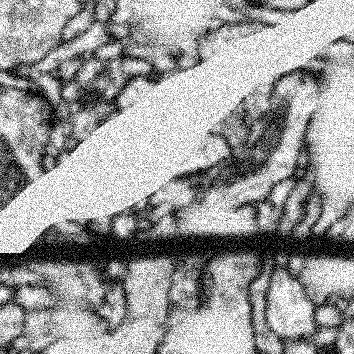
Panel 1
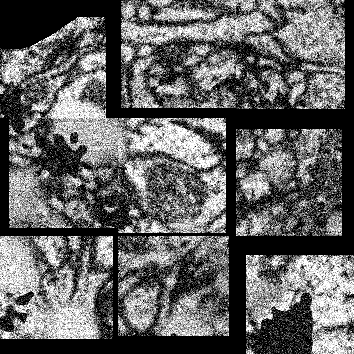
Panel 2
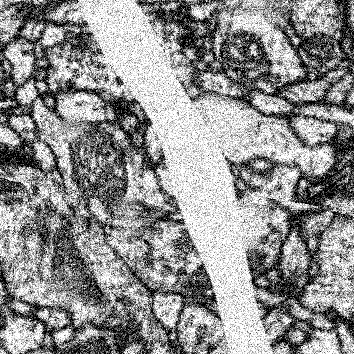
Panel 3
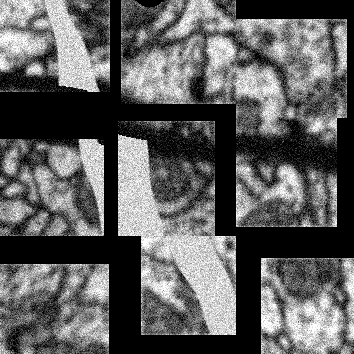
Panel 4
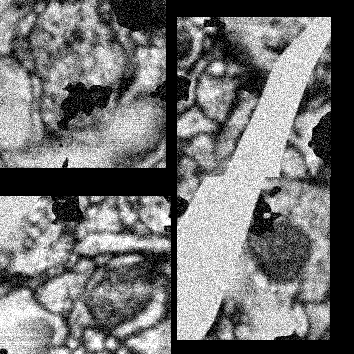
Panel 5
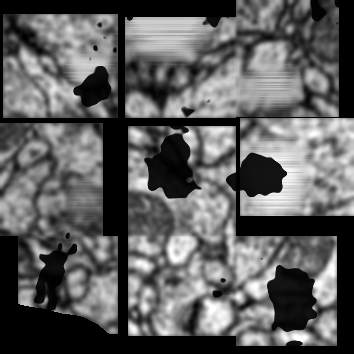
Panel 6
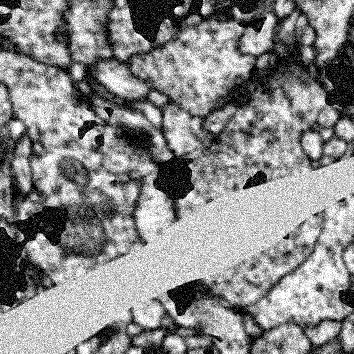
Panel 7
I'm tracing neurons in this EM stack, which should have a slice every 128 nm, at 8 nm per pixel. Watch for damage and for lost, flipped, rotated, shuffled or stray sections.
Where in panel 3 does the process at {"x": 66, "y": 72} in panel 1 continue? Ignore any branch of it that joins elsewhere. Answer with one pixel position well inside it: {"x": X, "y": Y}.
{"x": 20, "y": 54}

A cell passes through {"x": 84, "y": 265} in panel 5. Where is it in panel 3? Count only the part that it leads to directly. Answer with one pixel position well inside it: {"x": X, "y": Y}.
{"x": 33, "y": 30}

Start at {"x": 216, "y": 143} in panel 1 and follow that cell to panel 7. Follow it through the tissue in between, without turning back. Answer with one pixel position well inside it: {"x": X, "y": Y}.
{"x": 258, "y": 37}

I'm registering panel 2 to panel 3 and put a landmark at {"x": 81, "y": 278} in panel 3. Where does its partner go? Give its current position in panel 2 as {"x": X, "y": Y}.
{"x": 252, "y": 313}

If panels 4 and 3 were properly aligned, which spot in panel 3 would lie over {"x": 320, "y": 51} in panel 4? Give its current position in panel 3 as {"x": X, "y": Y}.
{"x": 320, "y": 5}

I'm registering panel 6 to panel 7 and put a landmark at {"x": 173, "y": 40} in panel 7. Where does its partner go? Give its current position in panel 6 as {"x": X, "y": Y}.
{"x": 217, "y": 66}

